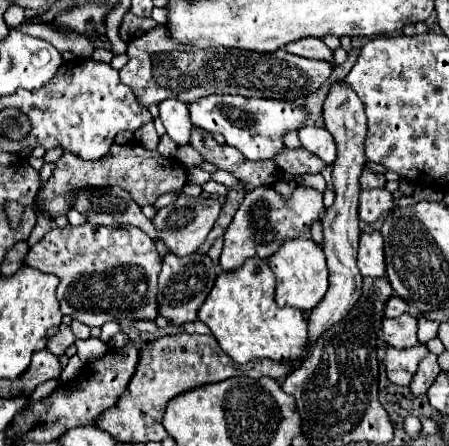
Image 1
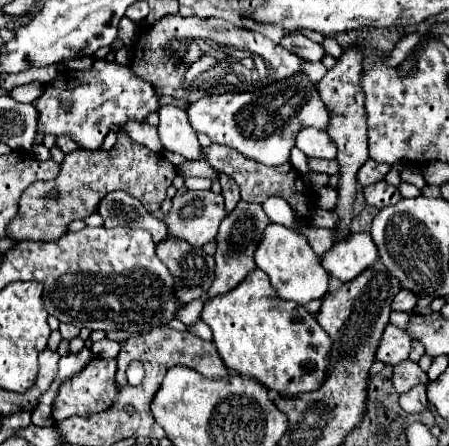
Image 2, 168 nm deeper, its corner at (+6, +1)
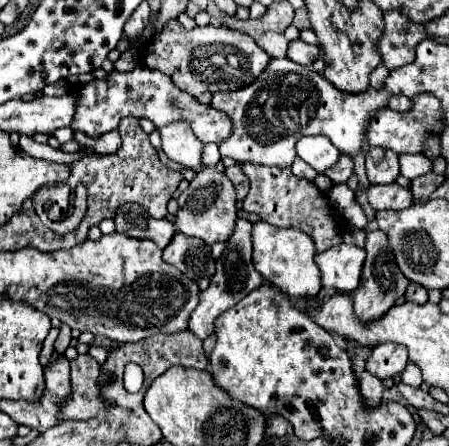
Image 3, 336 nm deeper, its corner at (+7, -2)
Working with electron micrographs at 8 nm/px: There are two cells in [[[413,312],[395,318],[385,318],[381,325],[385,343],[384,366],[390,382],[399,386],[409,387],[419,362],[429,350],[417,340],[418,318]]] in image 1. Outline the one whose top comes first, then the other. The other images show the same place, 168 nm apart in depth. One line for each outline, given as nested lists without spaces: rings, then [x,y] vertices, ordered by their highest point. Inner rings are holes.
[[[407,311],[404,315],[395,318],[385,318],[381,325],[385,345],[394,348],[411,348],[419,344],[417,340],[418,318],[413,312]]]
[[[422,343],[415,344],[411,348],[403,349],[385,345],[385,351],[383,364],[386,366],[388,380],[404,387],[409,387],[419,362],[429,354],[426,345]]]

